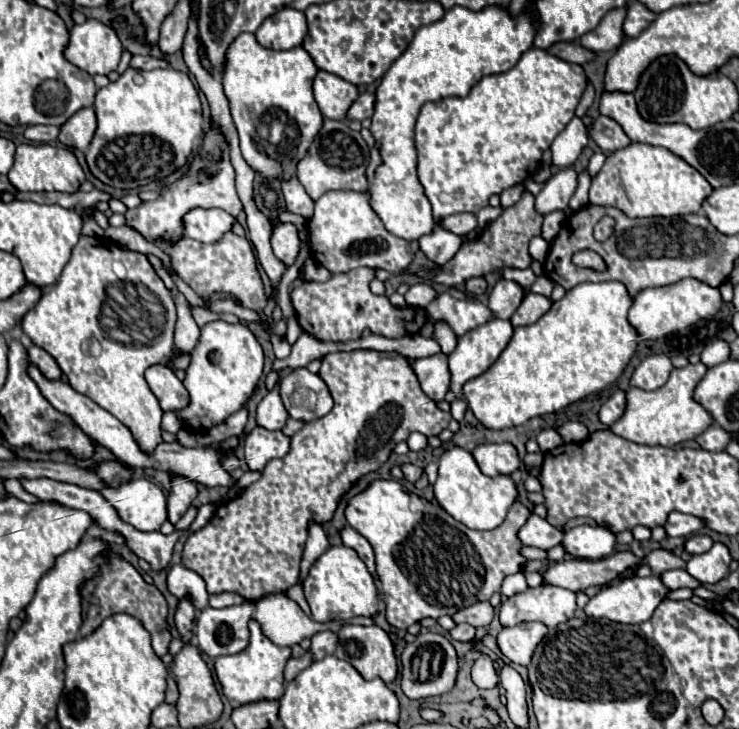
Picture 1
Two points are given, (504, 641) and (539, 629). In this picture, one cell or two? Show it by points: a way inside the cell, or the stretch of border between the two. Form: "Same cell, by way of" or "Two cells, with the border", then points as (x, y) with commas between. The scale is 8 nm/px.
Same cell, by way of (504, 639), (528, 642)

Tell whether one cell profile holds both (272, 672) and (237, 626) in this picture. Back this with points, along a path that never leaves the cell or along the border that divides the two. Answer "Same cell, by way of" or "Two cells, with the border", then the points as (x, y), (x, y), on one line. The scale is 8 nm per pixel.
Two cells, with the border (215, 660), (218, 657), (237, 655), (238, 653), (244, 651), (246, 647), (248, 647), (250, 642), (250, 632), (248, 629), (248, 625), (253, 618)

